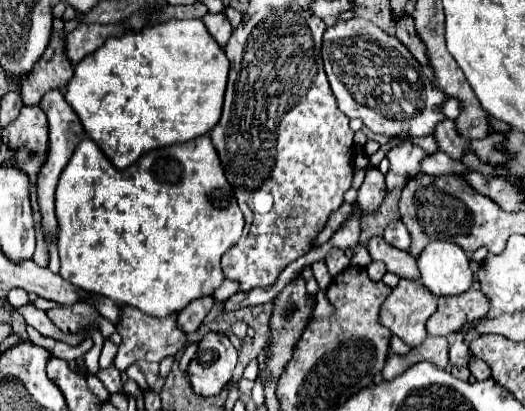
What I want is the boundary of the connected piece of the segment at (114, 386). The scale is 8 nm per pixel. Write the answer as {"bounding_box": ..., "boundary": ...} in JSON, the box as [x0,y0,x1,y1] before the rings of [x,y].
{"bounding_box":[96,365,124,394],"boundary":[[[113,365],[106,369],[100,369],[96,376],[102,381],[110,394],[124,392],[121,372]]]}

